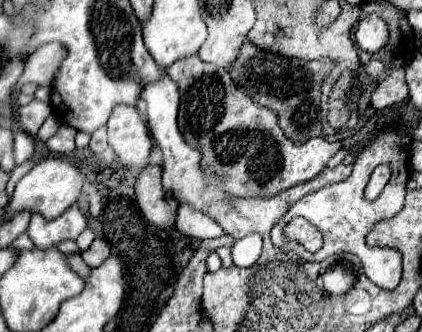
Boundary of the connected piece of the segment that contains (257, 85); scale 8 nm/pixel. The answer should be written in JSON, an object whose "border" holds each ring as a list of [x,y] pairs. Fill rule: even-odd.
{"border":[[[245,40],[239,52],[239,58],[231,64],[231,78],[233,82],[247,92],[247,96],[263,106],[269,108],[277,118],[281,130],[293,142],[305,142],[309,138],[321,136],[321,122],[319,122],[319,98],[321,98],[321,82],[329,72],[329,60],[295,60],[285,58],[263,48],[257,48],[253,42]]]}

